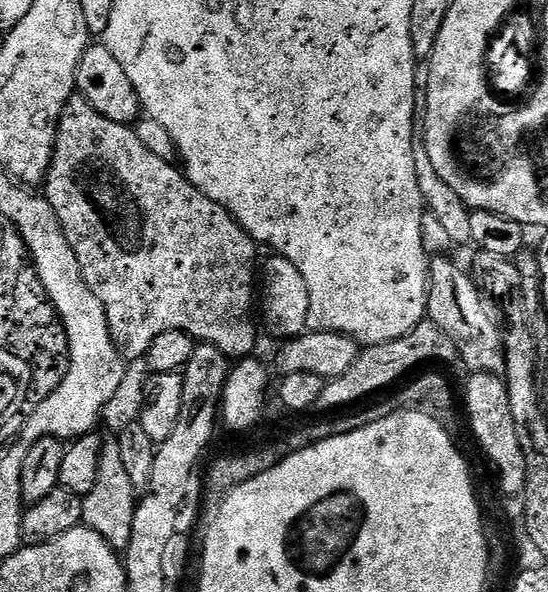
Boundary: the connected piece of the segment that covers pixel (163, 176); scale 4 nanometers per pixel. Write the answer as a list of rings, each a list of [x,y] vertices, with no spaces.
[[[74,94],[67,102],[64,104],[64,109],[60,115],[60,126],[58,128],[58,134],[56,135],[56,149],[52,155],[52,165],[48,171],[48,178],[44,181],[42,185],[43,195],[50,202],[50,206],[54,210],[54,214],[58,218],[58,222],[62,226],[62,230],[66,234],[66,238],[70,242],[70,246],[74,250],[76,255],[76,261],[78,266],[82,270],[82,278],[86,282],[86,286],[90,286],[90,290],[94,290],[94,294],[98,298],[98,302],[102,302],[102,306],[106,310],[106,318],[108,319],[108,325],[110,326],[110,334],[112,335],[112,341],[116,347],[117,352],[120,353],[121,357],[125,361],[131,362],[131,360],[143,361],[148,355],[150,350],[150,342],[154,342],[154,338],[158,338],[158,334],[166,334],[166,330],[182,330],[187,334],[187,336],[192,337],[193,341],[199,342],[201,344],[213,344],[218,346],[218,350],[222,350],[222,354],[226,354],[229,358],[248,358],[253,355],[252,352],[256,348],[256,324],[258,328],[258,320],[252,317],[252,303],[257,303],[258,288],[256,288],[252,283],[257,283],[258,280],[258,264],[256,268],[256,251],[258,251],[258,245],[255,240],[253,240],[251,234],[245,228],[236,221],[235,218],[231,216],[226,209],[223,208],[218,202],[214,202],[205,192],[198,190],[194,187],[190,181],[188,181],[187,176],[184,175],[183,171],[173,161],[163,160],[158,158],[158,154],[152,154],[150,150],[142,144],[142,138],[138,138],[135,127],[129,126],[127,124],[119,124],[118,122],[110,122],[110,118],[106,118],[102,114],[98,114],[98,110],[94,110],[94,106],[90,106],[90,102],[85,98],[85,96]]]

